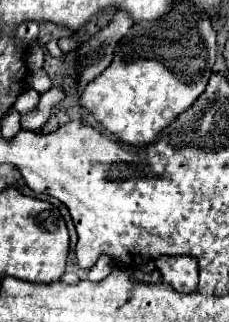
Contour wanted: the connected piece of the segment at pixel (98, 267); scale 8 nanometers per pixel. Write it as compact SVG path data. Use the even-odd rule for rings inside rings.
M102 255L102 257L96 261L96 265L88 271L88 279L90 279L90 281L102 281L110 271L112 271L112 259L110 259L108 255Z

